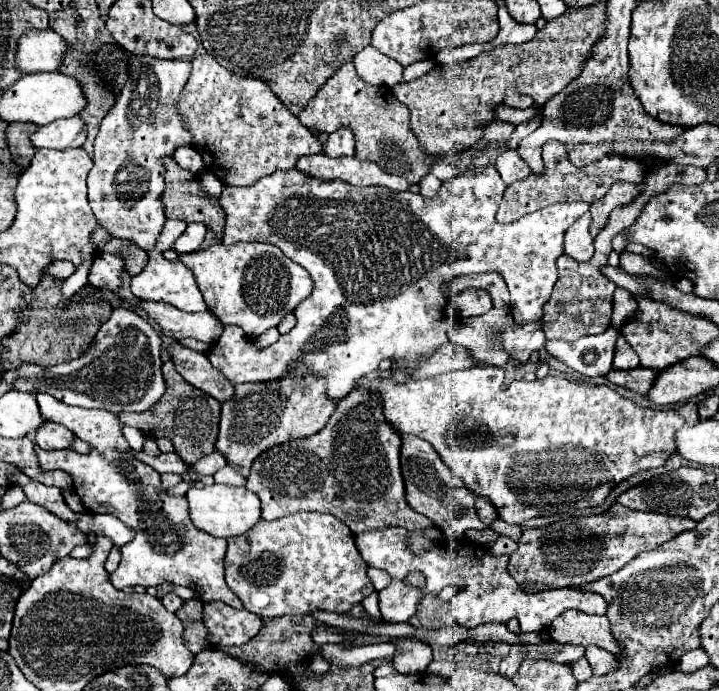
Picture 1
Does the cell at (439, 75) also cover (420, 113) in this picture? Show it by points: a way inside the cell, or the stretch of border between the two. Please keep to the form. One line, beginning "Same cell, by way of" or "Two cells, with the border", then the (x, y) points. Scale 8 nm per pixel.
Same cell, by way of (427, 91)

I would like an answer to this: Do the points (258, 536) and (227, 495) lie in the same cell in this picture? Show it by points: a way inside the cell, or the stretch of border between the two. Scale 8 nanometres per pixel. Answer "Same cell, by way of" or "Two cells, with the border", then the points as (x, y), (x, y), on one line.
Two cells, with the border (227, 540), (229, 537), (241, 536), (243, 533), (249, 532), (249, 529), (252, 529), (253, 525), (256, 525), (257, 521), (262, 518)

